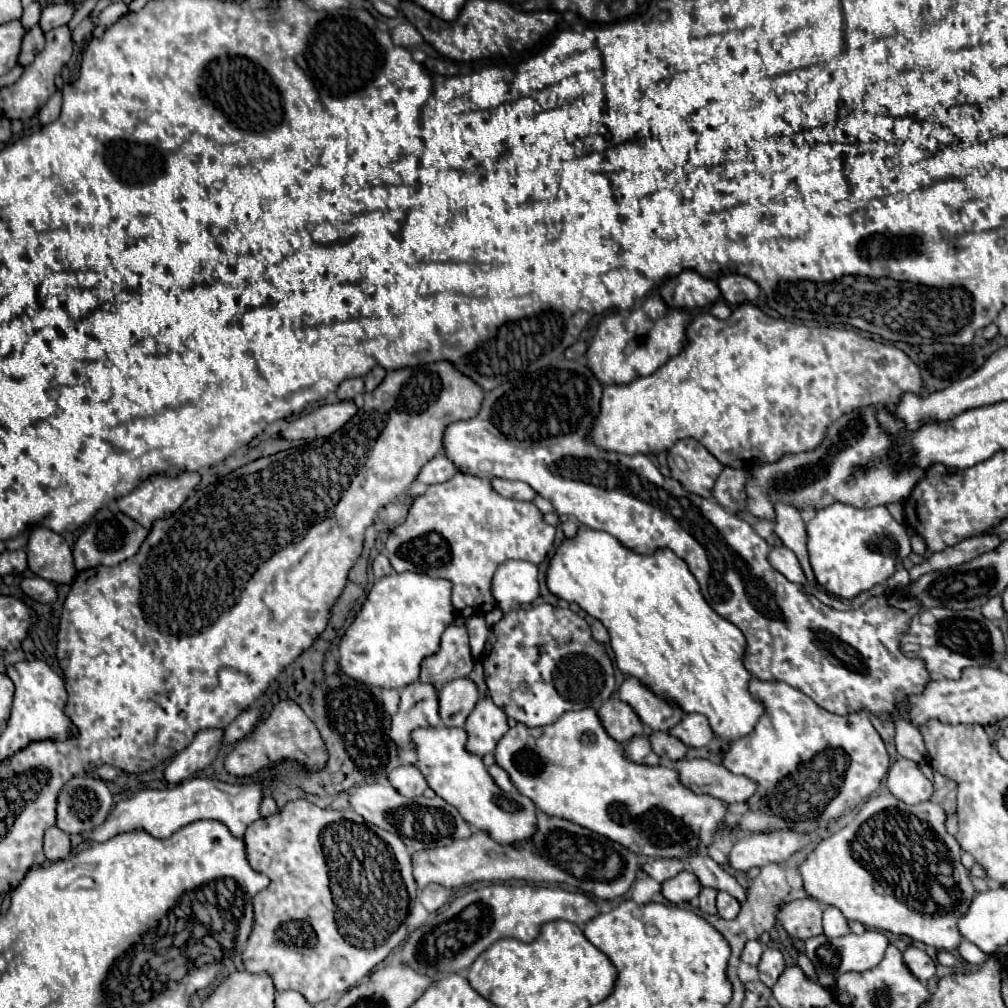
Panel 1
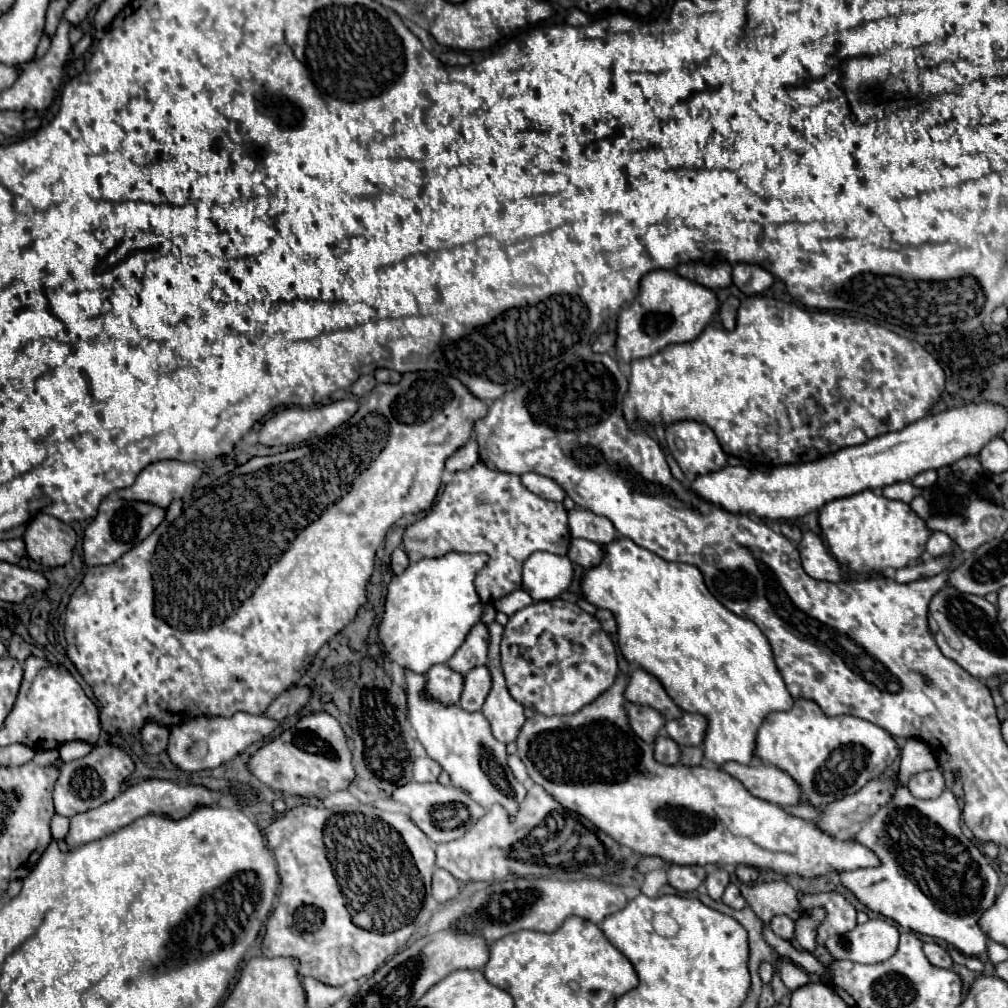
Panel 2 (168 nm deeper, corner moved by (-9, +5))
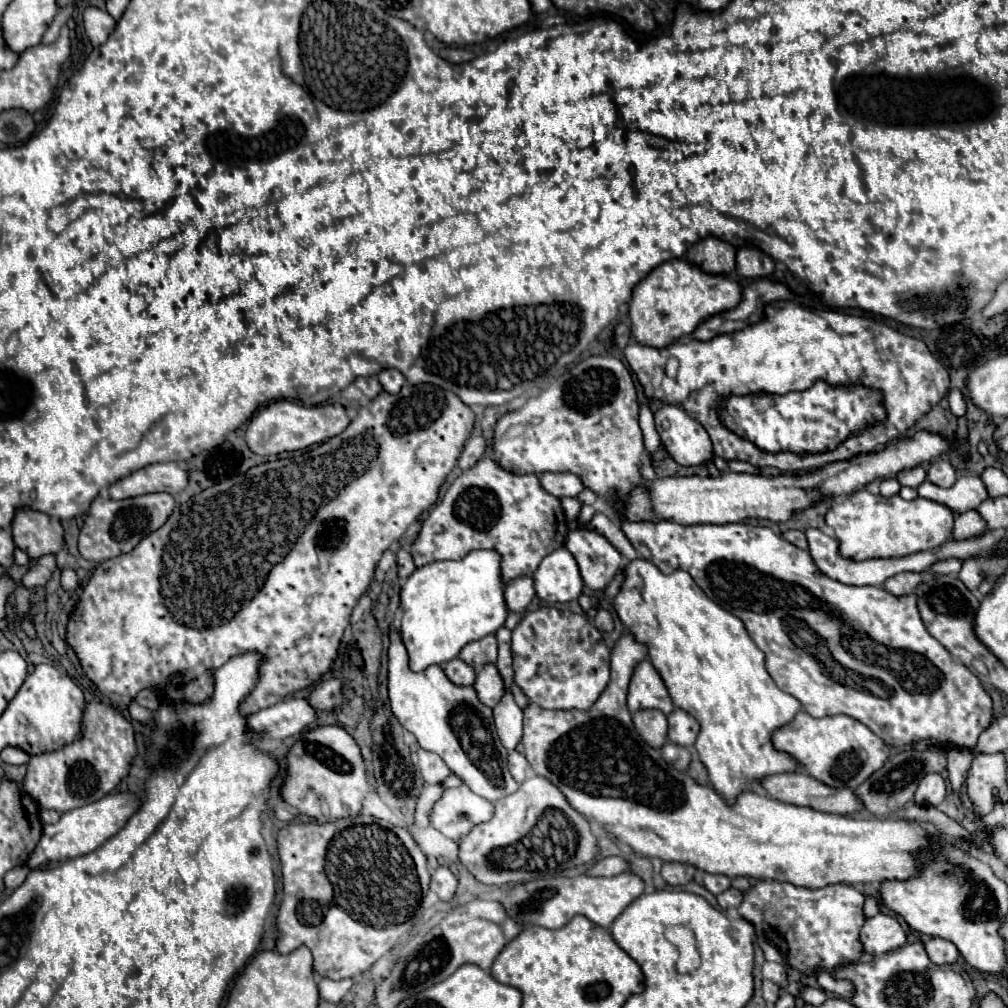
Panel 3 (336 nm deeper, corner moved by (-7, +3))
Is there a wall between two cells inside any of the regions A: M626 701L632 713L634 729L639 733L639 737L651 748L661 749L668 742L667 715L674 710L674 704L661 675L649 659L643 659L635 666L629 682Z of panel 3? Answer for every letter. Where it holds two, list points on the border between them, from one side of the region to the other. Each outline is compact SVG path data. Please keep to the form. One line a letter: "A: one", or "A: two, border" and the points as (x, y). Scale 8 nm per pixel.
A: two, border (632, 713), (639, 709), (656, 708), (666, 715)

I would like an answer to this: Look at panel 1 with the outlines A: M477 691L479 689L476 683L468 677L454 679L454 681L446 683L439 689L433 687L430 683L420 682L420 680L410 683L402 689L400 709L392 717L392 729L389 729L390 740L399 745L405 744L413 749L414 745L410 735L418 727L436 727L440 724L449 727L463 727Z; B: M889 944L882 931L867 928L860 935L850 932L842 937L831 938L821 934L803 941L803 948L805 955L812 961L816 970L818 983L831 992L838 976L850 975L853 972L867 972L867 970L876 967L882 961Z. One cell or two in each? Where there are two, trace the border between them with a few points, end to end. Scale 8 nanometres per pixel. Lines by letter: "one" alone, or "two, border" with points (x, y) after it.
A: two, border (438, 689), (438, 713), (443, 723)
B: one

